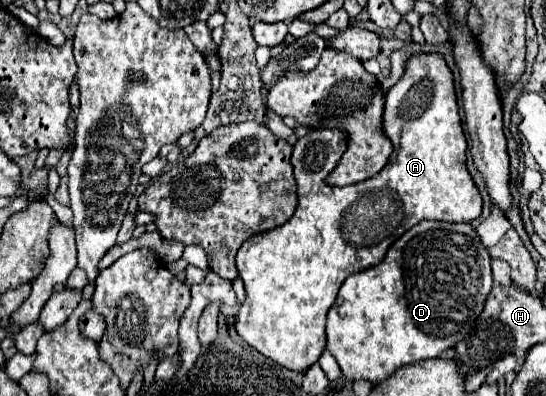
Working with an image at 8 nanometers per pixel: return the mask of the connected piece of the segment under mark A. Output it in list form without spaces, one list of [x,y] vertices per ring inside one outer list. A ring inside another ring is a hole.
[[[419,53],[407,61],[405,75],[385,95],[381,127],[385,137],[393,143],[393,155],[375,177],[345,189],[325,185],[323,179],[333,171],[333,141],[345,141],[347,135],[343,131],[315,129],[295,143],[291,155],[299,197],[295,215],[277,229],[249,237],[237,253],[237,271],[245,285],[245,301],[235,317],[235,331],[251,347],[291,371],[307,371],[325,351],[325,317],[341,283],[349,275],[379,265],[391,243],[423,219],[471,223],[481,215],[483,199],[465,165],[467,143],[459,119],[451,69],[441,55]],[[397,197],[403,203],[405,217],[397,217]],[[355,203],[357,215],[367,219],[363,231],[369,235],[349,235],[349,239],[345,239],[345,211],[349,211]]]

